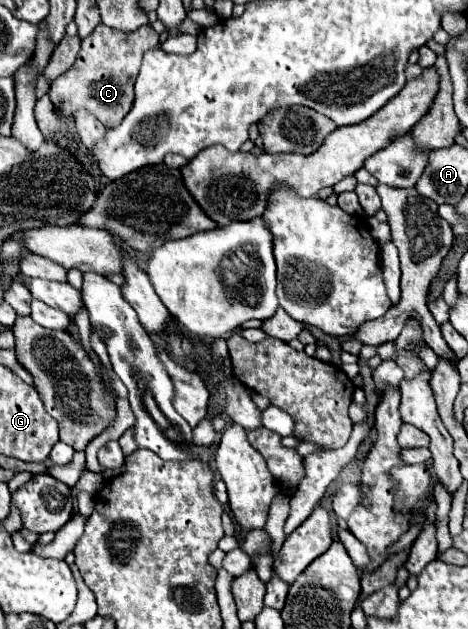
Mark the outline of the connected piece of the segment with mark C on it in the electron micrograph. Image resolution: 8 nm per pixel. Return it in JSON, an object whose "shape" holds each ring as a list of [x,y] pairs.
{"shape":[[[100,23],[88,37],[84,37],[76,63],[52,81],[48,91],[52,105],[62,117],[74,117],[76,111],[86,109],[108,129],[116,127],[132,107],[134,81],[142,65],[142,55],[154,47],[158,47],[158,33],[150,25],[132,33],[122,33]]]}

